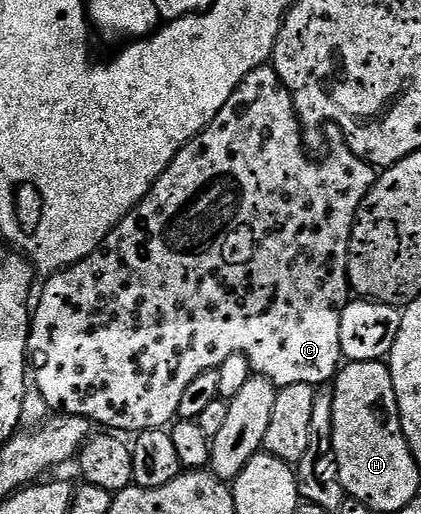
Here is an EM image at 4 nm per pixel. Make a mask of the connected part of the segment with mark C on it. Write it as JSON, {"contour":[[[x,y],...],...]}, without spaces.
{"contour":[[[265,67],[250,71],[250,75],[246,75],[246,79],[242,79],[242,83],[236,88],[234,95],[230,95],[230,99],[226,99],[226,107],[222,107],[222,111],[218,111],[218,115],[209,123],[207,129],[203,129],[186,147],[182,147],[182,151],[178,151],[178,155],[170,163],[170,167],[166,167],[164,174],[153,183],[152,190],[136,204],[135,209],[131,209],[114,226],[108,238],[100,245],[100,248],[92,252],[86,259],[74,263],[68,269],[60,270],[59,273],[53,273],[47,278],[48,282],[45,283],[44,290],[40,293],[40,302],[37,305],[35,302],[34,312],[30,317],[28,355],[30,358],[31,376],[32,373],[36,376],[33,377],[34,383],[42,391],[42,397],[46,399],[49,410],[53,414],[66,417],[84,417],[97,426],[104,425],[100,427],[103,427],[105,430],[119,431],[121,434],[129,433],[129,435],[135,435],[147,429],[162,429],[171,426],[177,420],[180,411],[180,400],[186,391],[186,387],[190,387],[193,379],[198,379],[198,375],[202,375],[211,369],[219,369],[222,363],[226,363],[226,359],[230,359],[230,355],[238,355],[239,353],[244,353],[248,356],[248,361],[252,364],[252,372],[255,376],[265,377],[265,379],[277,387],[293,385],[294,383],[306,383],[313,387],[324,387],[335,378],[342,365],[338,331],[342,328],[342,311],[348,306],[350,300],[348,244],[352,238],[352,228],[356,222],[356,212],[360,209],[361,203],[366,199],[366,195],[371,191],[373,185],[375,185],[378,173],[367,161],[363,161],[358,155],[354,155],[354,151],[350,151],[348,142],[344,140],[344,132],[337,125],[333,124],[327,126],[328,158],[321,165],[315,165],[304,154],[304,141],[300,138],[300,129],[302,130],[302,122],[297,114],[296,104],[292,102],[292,96],[290,96],[288,89],[282,83],[282,79],[276,74],[276,70],[271,67]]]}

